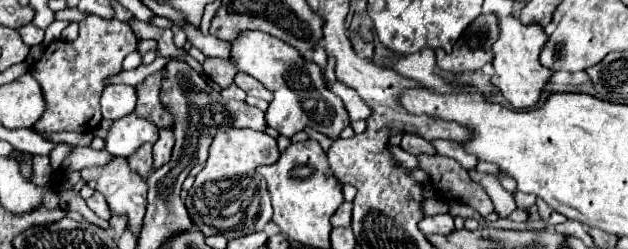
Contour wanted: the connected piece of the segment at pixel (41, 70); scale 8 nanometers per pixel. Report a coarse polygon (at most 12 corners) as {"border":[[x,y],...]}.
{"border":[[88,16],[32,64],[40,132],[92,132],[106,78],[136,50],[126,22]]}

